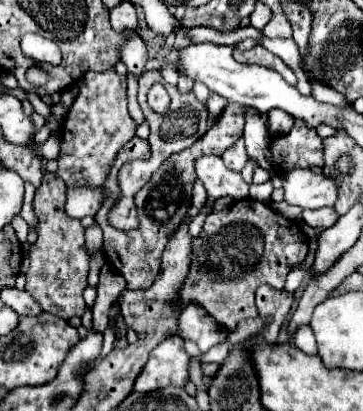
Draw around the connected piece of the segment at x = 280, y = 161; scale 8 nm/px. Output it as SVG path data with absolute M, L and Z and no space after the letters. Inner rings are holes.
M300 119L294 121L294 127L288 135L274 139L270 143L274 169L278 175L292 171L296 167L308 169L312 165L324 165L324 145L314 129L308 129Z

